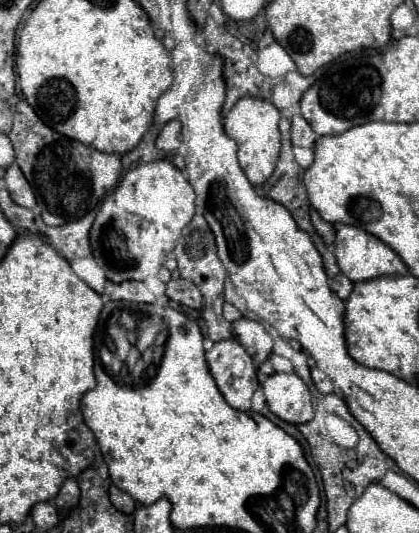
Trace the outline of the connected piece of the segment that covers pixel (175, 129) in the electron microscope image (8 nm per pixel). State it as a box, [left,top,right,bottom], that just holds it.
[159,119,183,151]

